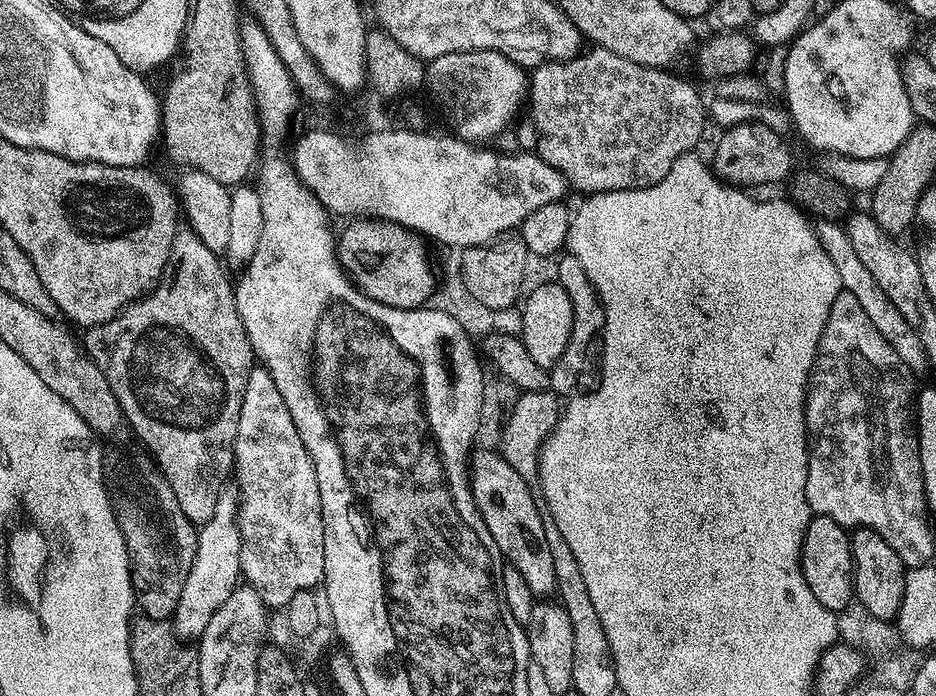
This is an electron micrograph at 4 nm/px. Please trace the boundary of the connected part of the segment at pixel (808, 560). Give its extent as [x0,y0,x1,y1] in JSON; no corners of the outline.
[800,515,854,614]

